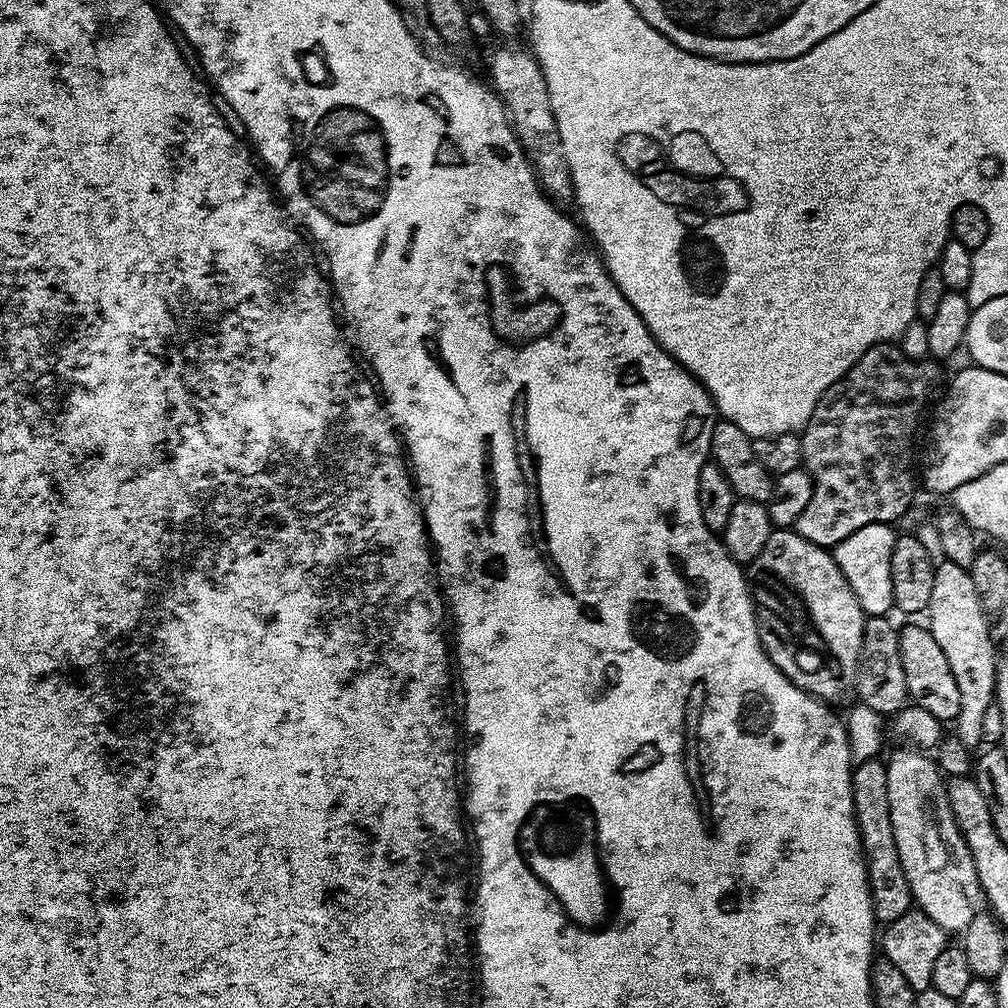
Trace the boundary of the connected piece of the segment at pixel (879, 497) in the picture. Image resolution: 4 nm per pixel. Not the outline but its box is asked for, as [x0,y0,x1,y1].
[794,343,941,550]

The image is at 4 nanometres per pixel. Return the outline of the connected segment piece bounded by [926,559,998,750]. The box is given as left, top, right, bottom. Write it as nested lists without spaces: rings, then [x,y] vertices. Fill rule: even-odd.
[[[946,559],[936,565],[934,591],[930,594],[927,616],[927,627],[934,642],[942,646],[942,654],[946,654],[946,662],[950,662],[950,670],[958,682],[958,692],[962,694],[962,710],[958,710],[958,718],[954,721],[954,734],[970,750],[975,749],[975,744],[982,741],[984,715],[996,695],[998,648],[978,602],[978,590],[974,590],[974,578],[969,569]]]

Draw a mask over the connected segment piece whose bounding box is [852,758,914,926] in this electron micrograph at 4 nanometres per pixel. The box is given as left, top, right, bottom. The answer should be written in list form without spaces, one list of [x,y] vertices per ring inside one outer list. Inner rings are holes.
[[[875,758],[855,765],[852,769],[852,797],[854,814],[864,851],[864,865],[872,895],[872,909],[877,921],[886,926],[902,914],[913,911],[914,901],[910,882],[906,882],[906,870],[902,870],[902,858],[898,858],[898,845],[894,843],[894,826],[890,826],[890,798],[886,798],[887,763]]]

